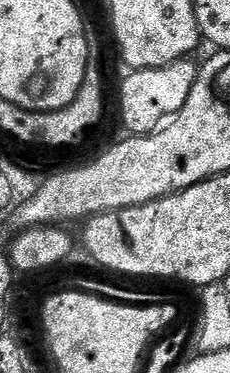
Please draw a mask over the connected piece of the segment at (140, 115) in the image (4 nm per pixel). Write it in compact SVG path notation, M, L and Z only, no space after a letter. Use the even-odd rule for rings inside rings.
M183 59L159 69L133 70L129 74L131 77L122 85L122 121L130 128L129 132L134 135L149 135L163 123L177 117L178 112L184 107L184 103L188 103L188 95L192 95L192 87L198 78L199 68L197 60L194 62L194 59Z

